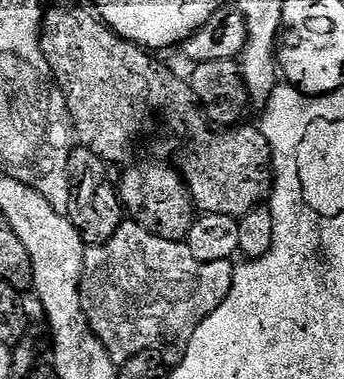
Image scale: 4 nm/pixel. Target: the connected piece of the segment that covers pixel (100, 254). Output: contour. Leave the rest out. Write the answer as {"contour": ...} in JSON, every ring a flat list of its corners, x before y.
{"contour":[[123,222,105,244,86,247,81,267,81,305,91,330,103,342,114,362,130,360,135,354,165,350,168,344,184,346,197,327,227,298,233,285,233,260,199,262,188,243,159,238,142,224]]}

